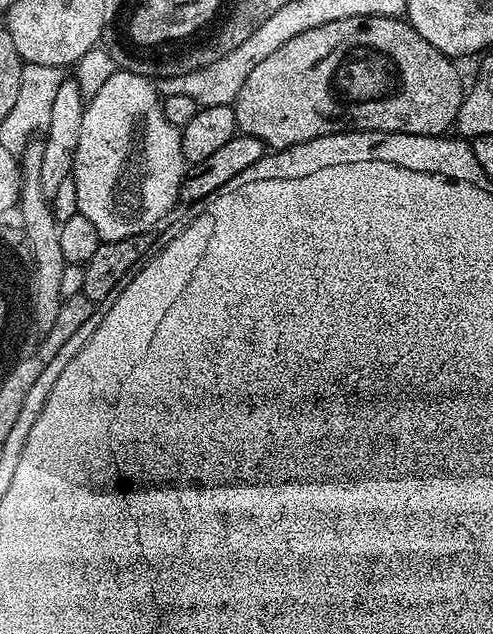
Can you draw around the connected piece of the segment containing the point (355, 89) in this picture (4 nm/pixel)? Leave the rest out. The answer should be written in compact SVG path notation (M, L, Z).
M357 16L356 18L340 18L336 22L324 22L324 26L316 26L312 30L304 30L304 34L296 34L296 38L288 38L280 50L275 50L269 58L264 58L252 74L240 86L240 94L232 105L238 123L238 132L243 136L255 136L261 144L270 150L291 148L297 144L309 144L318 136L331 136L333 132L350 129L356 132L403 132L413 136L446 136L449 128L455 127L458 111L462 105L464 84L462 76L453 59L444 55L432 42L424 42L418 31L405 19L396 16Z

